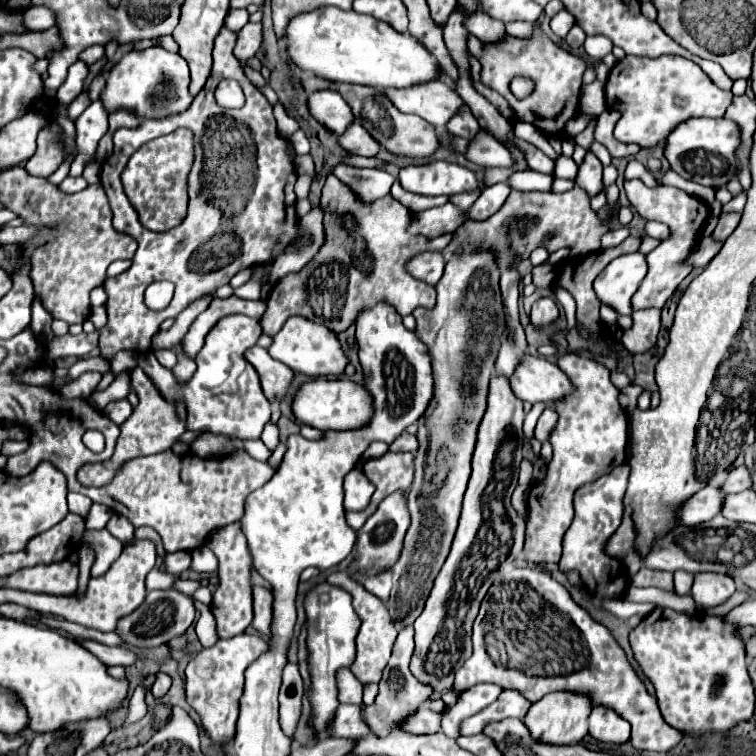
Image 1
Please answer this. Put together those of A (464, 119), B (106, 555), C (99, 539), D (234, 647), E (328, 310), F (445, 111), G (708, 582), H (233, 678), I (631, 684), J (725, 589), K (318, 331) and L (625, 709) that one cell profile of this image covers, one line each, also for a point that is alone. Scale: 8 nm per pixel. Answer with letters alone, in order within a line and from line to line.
A
B C
D H
E
F
G J
I L
K

